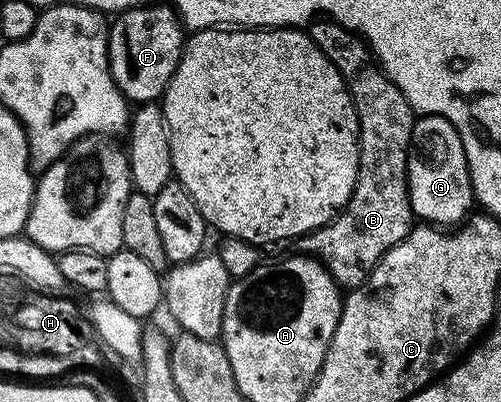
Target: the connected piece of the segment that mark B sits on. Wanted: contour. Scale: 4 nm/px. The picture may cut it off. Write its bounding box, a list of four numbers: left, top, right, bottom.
[296,17,416,289]

